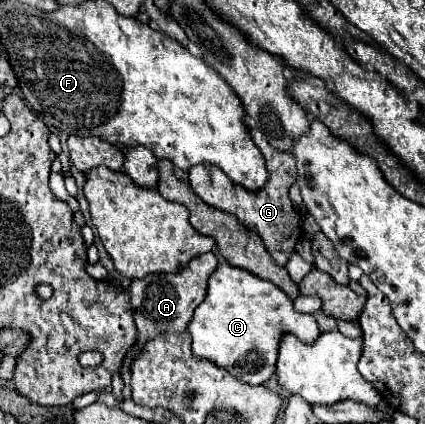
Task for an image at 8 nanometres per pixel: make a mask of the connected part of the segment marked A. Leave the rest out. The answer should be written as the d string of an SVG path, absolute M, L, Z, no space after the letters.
M195 258L185 266L185 270L177 274L149 274L141 280L133 280L129 296L131 296L133 318L139 330L139 344L135 346L133 352L129 352L129 358L121 366L120 376L125 384L130 384L133 360L143 352L149 340L157 338L159 334L181 334L187 330L197 304L203 302L205 298L207 280L215 272L215 268L217 268L217 258Z

